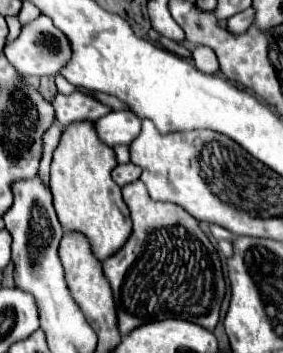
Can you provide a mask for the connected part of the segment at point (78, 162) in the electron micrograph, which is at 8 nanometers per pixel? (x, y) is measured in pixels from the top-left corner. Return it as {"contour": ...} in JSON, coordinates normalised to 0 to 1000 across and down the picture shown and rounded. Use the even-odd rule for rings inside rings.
{"contour":[[[318,343],[247,348],[226,360],[177,484],[177,535],[198,575],[198,603],[226,654],[290,660],[311,677],[325,717],[353,739],[417,717],[466,654],[459,603],[431,569],[424,530],[389,501],[396,473],[410,473],[403,428],[346,399]]]}

